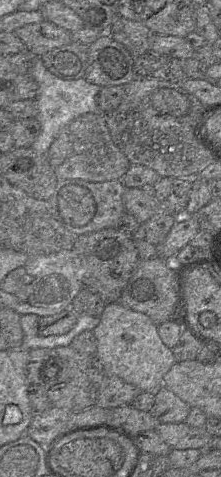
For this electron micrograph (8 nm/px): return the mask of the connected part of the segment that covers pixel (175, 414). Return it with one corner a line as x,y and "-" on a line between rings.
164,385
154,393
155,403
150,412
159,423
185,422
191,409
186,402

